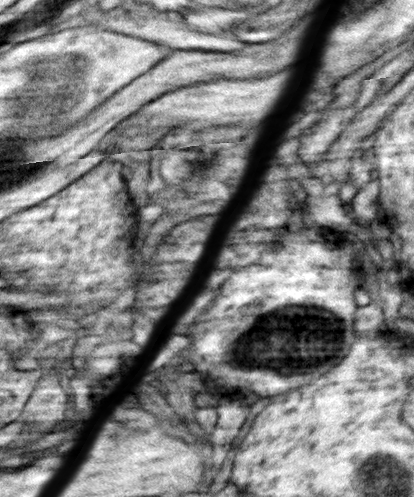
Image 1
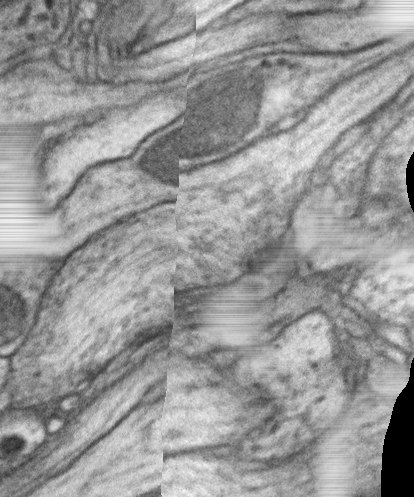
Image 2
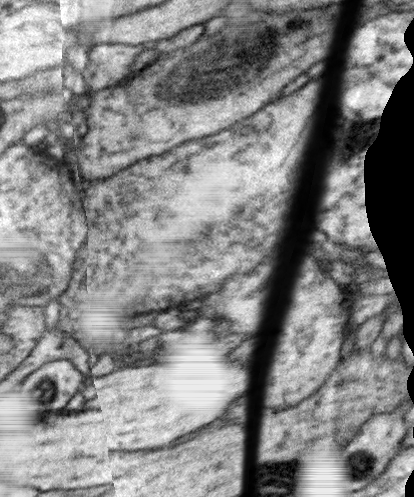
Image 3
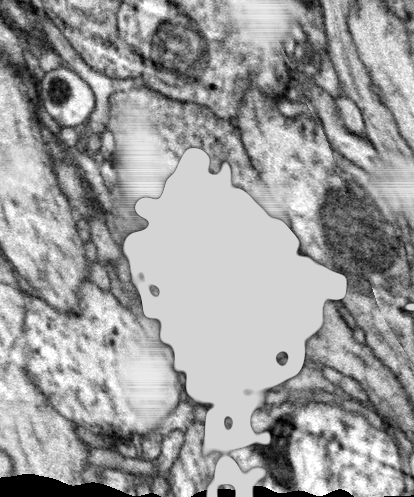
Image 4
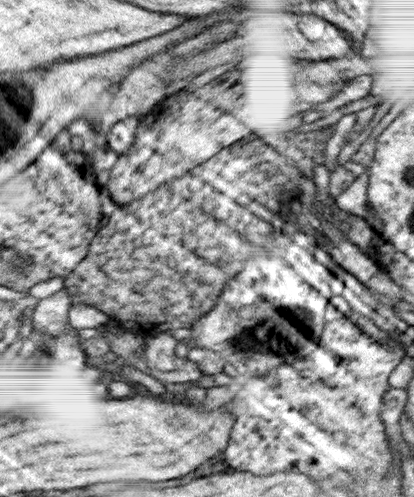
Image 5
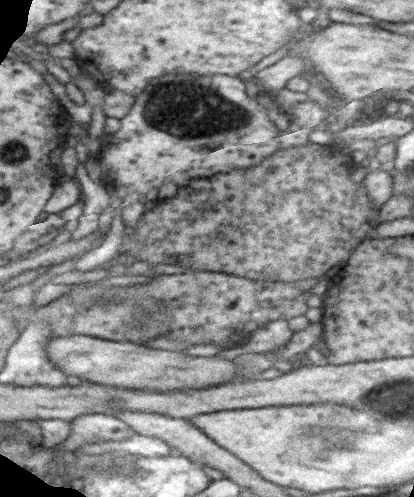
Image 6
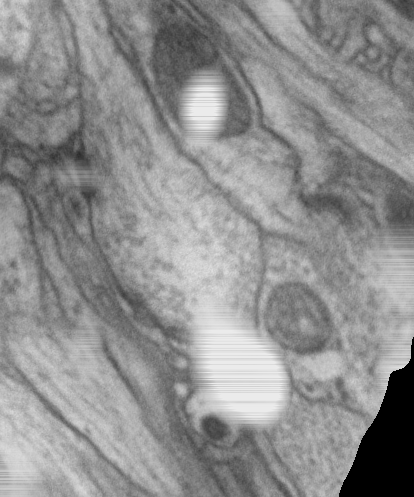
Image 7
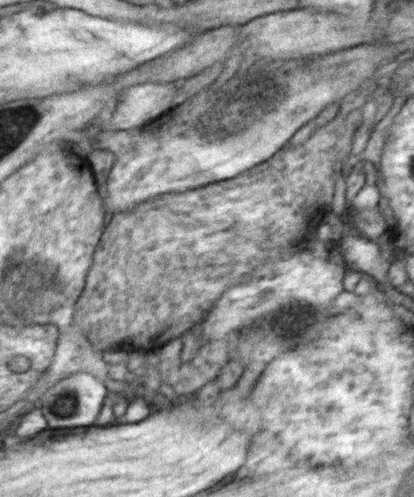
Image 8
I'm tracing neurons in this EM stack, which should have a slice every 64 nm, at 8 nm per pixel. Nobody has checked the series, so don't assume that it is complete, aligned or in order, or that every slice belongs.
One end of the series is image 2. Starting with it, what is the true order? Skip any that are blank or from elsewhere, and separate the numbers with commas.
2, 7, 4, 3, 8, 5, 6, 1

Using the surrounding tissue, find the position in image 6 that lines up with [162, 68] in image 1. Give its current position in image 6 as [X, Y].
[209, 407]

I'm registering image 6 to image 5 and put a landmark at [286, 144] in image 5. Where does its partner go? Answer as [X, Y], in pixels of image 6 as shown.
[136, 251]

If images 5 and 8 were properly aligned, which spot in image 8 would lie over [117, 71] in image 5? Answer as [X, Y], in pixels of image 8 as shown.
[123, 92]

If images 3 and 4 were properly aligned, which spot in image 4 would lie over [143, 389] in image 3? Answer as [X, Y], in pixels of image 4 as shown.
[42, 201]

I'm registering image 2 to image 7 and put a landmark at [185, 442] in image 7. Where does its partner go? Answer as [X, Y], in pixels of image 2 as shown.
[27, 468]

